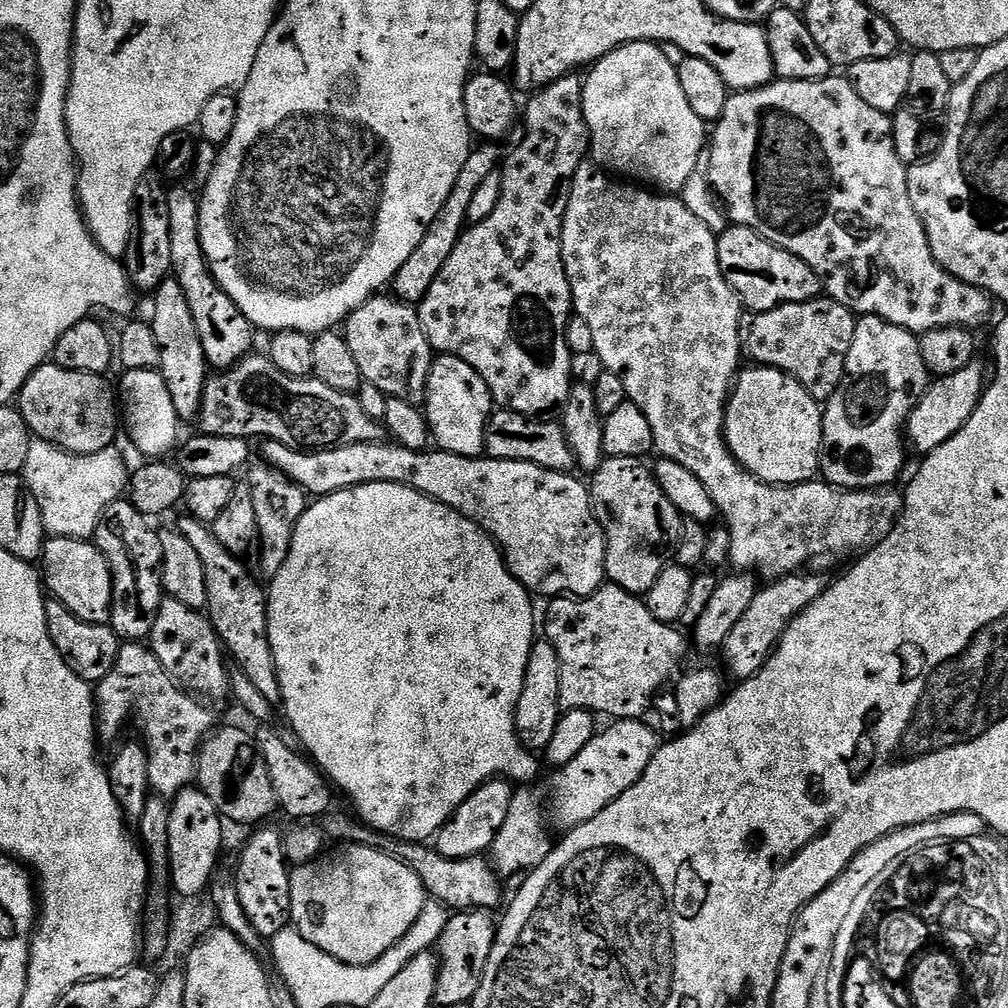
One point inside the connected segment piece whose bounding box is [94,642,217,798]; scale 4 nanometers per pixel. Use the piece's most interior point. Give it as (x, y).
(175, 725)

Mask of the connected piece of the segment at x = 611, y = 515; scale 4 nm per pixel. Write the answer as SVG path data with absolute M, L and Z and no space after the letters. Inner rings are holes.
M610 456L604 459L597 472L591 473L590 491L592 503L598 509L601 524L604 525L604 539L607 540L604 555L604 571L607 579L619 588L625 588L633 596L643 597L658 582L658 574L667 568L676 555L676 548L686 523L685 517L666 498L662 486L656 481L653 469L644 465L645 461L639 456L634 458L618 458Z

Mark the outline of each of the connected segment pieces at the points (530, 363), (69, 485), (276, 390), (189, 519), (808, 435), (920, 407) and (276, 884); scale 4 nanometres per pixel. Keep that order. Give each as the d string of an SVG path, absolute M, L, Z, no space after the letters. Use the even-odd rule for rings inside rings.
M576 74L563 76L552 84L539 89L533 95L536 97L529 102L528 109L525 112L523 109L522 120L523 123L524 120L528 123L528 133L525 134L524 141L509 156L507 153L506 159L503 161L502 198L498 202L498 206L494 206L494 214L490 214L490 218L486 218L482 222L471 225L461 234L458 246L454 246L454 254L450 254L450 258L446 258L446 266L442 266L442 274L438 274L438 278L434 280L434 286L430 288L426 298L421 300L418 305L420 324L424 328L424 333L430 342L433 353L462 358L462 362L466 362L470 366L474 366L474 370L478 370L478 374L490 390L493 401L501 409L533 418L548 418L553 415L551 412L563 413L574 383L574 377L572 377L574 357L568 345L568 322L574 315L574 309L570 282L566 278L566 270L562 262L562 222L566 214L572 179L578 170L578 166L585 163L590 152L588 123L584 117L584 103L582 102L584 86L581 77L578 77L579 75Z
M33 438L23 470L24 481L42 510L42 522L49 537L92 540L98 530L98 522L114 501L125 495L130 483L130 467L113 446L98 450L98 454L70 453L49 441Z
M249 354L240 361L234 368L217 371L215 374L209 375L208 384L204 387L204 397L202 398L202 410L200 411L200 419L198 421L199 431L205 436L229 436L230 438L242 438L251 441L252 436L260 436L261 441L277 440L291 448L299 448L309 452L318 452L329 448L341 448L342 446L350 446L351 444L375 444L381 439L382 428L377 421L370 418L370 414L366 414L366 410L362 410L362 402L359 395L350 392L339 392L334 390L334 386L326 386L326 382L315 379L312 376L288 376L282 370L278 370L278 366L274 366L274 362L266 354Z
M185 515L183 519L184 521L178 524L178 531L184 535L186 542L190 542L190 546L194 546L194 550L198 550L198 558L202 558L208 595L206 615L212 621L220 643L224 645L231 663L250 678L250 682L262 697L275 706L279 705L280 683L268 637L268 597L265 585L257 579L254 572L252 577L251 570L244 565L247 563L241 557L226 550L226 546L213 534L209 525L189 515Z
M745 367L732 385L724 417L728 449L759 480L806 484L817 479L822 468L824 414L818 401L790 374L777 368Z
M980 362L962 366L958 374L937 377L908 416L906 436L911 447L913 444L920 454L927 454L938 450L938 446L958 434L958 430L962 430L962 426L970 422L970 414L974 414L974 410L979 406L985 387L986 372L984 376L984 368Z
M260 826L248 840L234 879L238 898L242 898L242 910L250 918L250 926L261 938L277 936L283 928L289 927L292 919L290 906L290 865L284 857L284 836L276 828Z

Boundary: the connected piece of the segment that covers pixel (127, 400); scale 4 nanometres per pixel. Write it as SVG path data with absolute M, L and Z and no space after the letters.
M126 370L118 383L120 404L124 415L124 426L131 442L137 450L149 459L167 457L168 452L177 447L178 426L180 419L174 410L174 402L170 397L170 390L166 387L165 379L158 370Z

